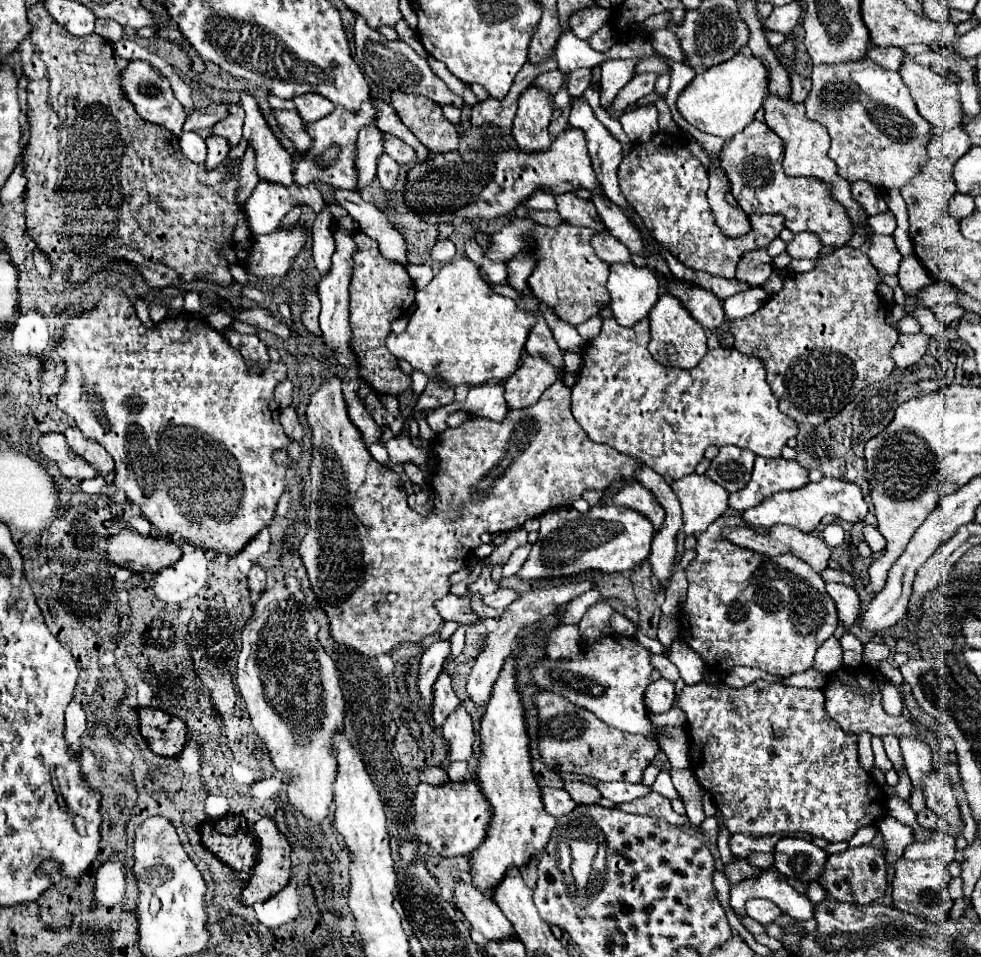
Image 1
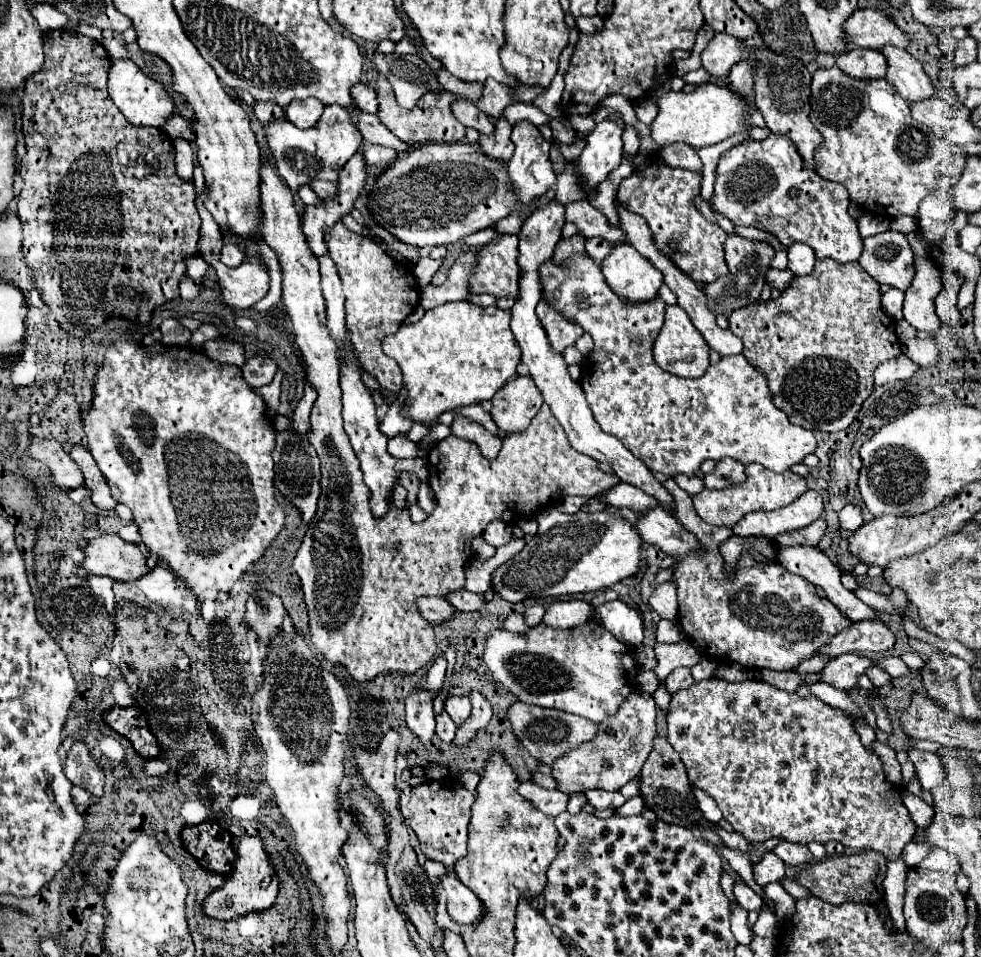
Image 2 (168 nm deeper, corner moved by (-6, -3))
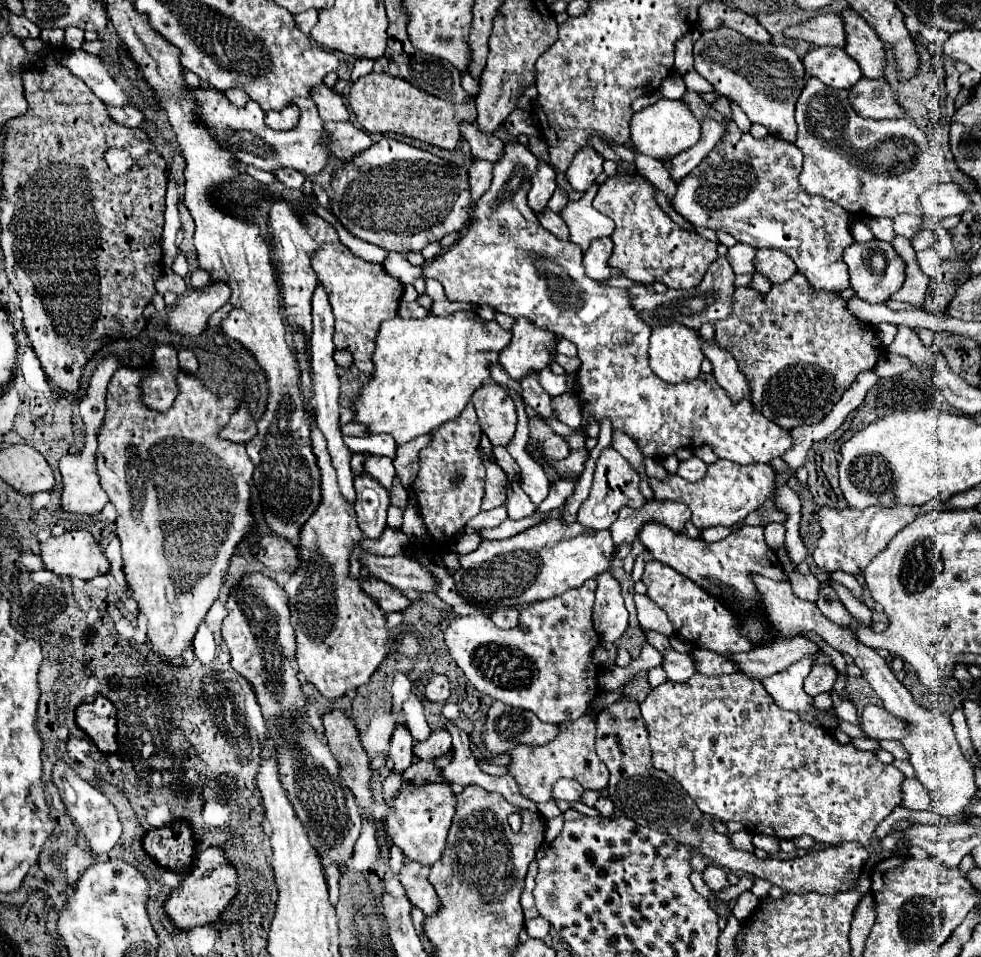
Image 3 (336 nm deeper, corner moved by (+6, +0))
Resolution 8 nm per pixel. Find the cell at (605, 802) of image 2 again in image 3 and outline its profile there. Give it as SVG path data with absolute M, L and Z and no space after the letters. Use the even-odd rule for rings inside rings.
M558 780L554 784L554 798L566 800L566 802L578 802L584 796L584 788L574 780Z

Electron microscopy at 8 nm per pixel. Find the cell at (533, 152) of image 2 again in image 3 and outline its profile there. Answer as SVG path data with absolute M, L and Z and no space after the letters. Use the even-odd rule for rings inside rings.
M518 140L504 142L502 160L494 166L494 178L486 194L476 200L474 220L460 236L456 246L450 246L442 252L436 260L426 266L412 266L404 254L386 252L384 268L390 276L398 278L402 284L412 284L416 276L436 278L442 282L446 298L454 302L468 302L468 304L490 304L494 310L510 314L514 318L526 316L534 324L554 332L560 338L568 338L578 348L580 370L576 372L576 380L580 386L578 400L582 418L594 416L600 424L604 418L612 422L614 430L628 434L642 452L652 460L662 460L674 456L680 448L702 448L710 446L718 458L726 458L738 464L756 464L764 462L770 464L774 458L782 458L782 452L790 450L794 438L790 430L766 420L760 412L752 408L750 400L730 400L712 374L700 372L698 378L690 382L670 384L660 380L652 368L648 366L648 338L650 326L638 316L632 306L630 294L624 288L612 288L604 282L590 280L584 274L582 266L582 248L570 240L558 240L554 234L546 232L530 206L526 204L526 196L530 190L530 178L538 170L538 158L530 152L528 146L520 144Z

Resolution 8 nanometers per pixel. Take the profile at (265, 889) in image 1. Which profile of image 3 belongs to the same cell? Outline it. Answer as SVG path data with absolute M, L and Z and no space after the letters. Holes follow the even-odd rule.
M208 846L206 850L200 850L196 854L194 868L188 876L184 876L182 886L172 890L166 902L166 912L180 930L192 930L196 926L214 924L236 898L238 894L236 880L238 880L236 866L226 858L226 852L218 846Z

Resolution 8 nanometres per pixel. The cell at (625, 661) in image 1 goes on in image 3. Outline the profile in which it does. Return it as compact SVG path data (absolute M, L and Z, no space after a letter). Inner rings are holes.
M586 580L586 584L582 584L580 588L564 592L562 596L534 602L528 608L522 608L518 626L510 630L496 628L488 616L458 616L446 628L444 640L450 648L452 658L462 668L470 684L482 694L494 700L502 700L504 704L514 708L532 710L544 722L572 722L584 716L590 710L594 698L602 692L598 684L598 674L602 672L602 668L592 662L592 652L600 646L600 636L592 626L594 590L596 580Z

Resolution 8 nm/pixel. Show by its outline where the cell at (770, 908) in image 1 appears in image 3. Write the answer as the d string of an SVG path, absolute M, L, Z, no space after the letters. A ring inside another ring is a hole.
M710 864L710 866L704 870L702 878L704 878L704 882L706 882L714 892L722 892L722 890L728 890L728 888L732 886L732 884L728 882L726 872L724 872L722 868L714 866L714 864Z

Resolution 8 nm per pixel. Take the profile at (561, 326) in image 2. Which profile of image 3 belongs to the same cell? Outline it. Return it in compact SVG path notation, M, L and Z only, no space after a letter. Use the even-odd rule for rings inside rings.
M518 318L512 334L510 346L500 354L500 364L514 380L522 380L530 370L542 370L552 362L552 352L558 344L554 332L546 332L546 328Z

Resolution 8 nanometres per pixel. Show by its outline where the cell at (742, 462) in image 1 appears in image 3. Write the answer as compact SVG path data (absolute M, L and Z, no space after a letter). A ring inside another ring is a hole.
M692 456L690 460L680 462L678 476L688 480L688 482L698 482L698 480L702 480L706 476L706 468L708 468L708 464L704 460L700 460L698 456Z

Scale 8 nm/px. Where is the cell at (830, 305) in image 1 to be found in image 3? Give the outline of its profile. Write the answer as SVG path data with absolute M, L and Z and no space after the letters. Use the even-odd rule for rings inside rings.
M800 272L784 284L772 284L766 294L752 288L738 288L734 294L734 310L726 320L718 320L716 340L738 360L740 372L750 384L754 408L786 430L818 424L818 420L822 420L842 398L842 392L850 388L858 372L874 368L882 356L882 340L878 338L876 328L854 318L846 308L848 300L838 292L814 292Z

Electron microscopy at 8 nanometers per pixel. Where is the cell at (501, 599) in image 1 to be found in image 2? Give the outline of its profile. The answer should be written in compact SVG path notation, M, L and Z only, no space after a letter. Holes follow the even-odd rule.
M466 589L462 591L456 591L456 593L450 593L444 597L456 611L482 611L484 609L484 599L482 595L476 595L476 593L470 593Z

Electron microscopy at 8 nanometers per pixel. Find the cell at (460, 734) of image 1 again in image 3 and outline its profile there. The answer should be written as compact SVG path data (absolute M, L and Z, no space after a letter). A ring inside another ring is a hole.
M434 676L428 686L426 686L426 698L430 702L438 702L438 704L444 704L448 698L450 698L450 682L446 676Z

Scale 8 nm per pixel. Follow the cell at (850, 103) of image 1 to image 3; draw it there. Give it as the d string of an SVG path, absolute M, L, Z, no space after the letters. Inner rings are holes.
M808 78L798 102L796 146L804 152L800 184L808 194L820 194L840 204L850 214L886 216L916 214L944 222L920 206L920 194L930 186L952 182L944 152L934 146L914 120L872 120L858 116L850 104L850 90L826 88L822 80Z

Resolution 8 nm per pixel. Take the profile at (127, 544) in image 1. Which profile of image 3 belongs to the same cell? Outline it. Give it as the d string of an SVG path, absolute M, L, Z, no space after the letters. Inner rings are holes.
M70 530L62 536L52 536L40 548L44 566L58 576L92 580L110 572L110 562L100 542L88 530Z

